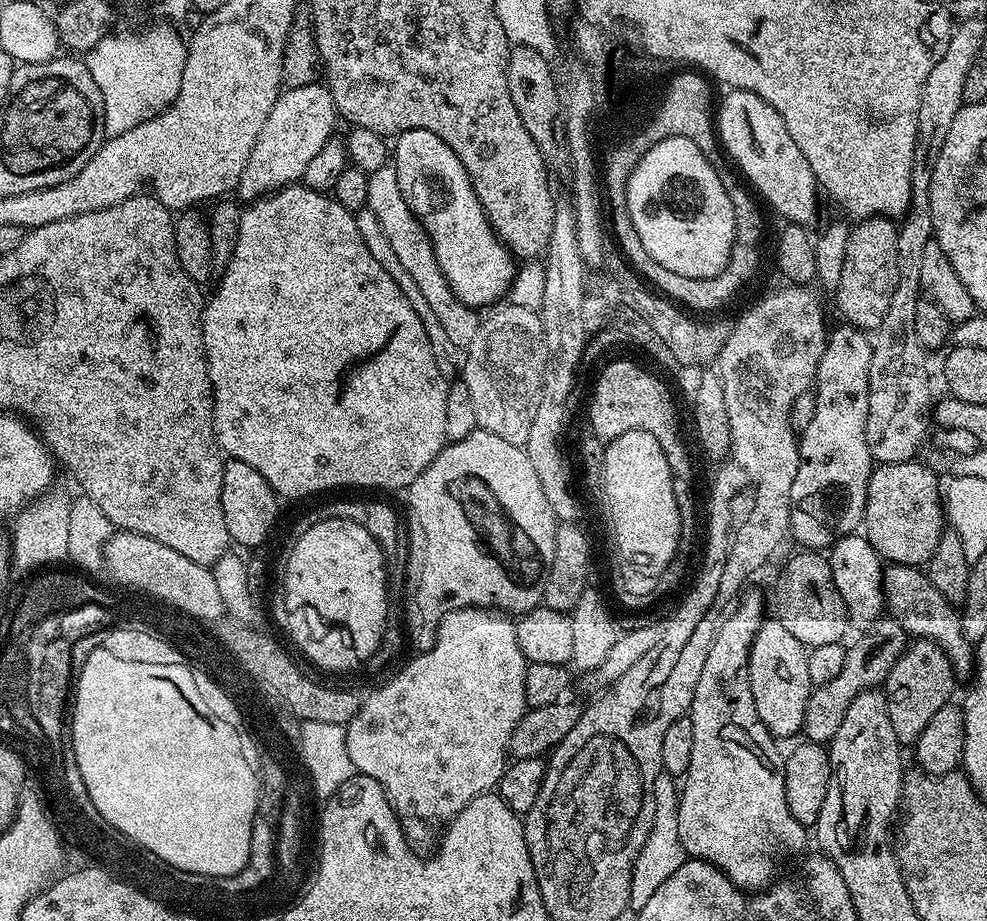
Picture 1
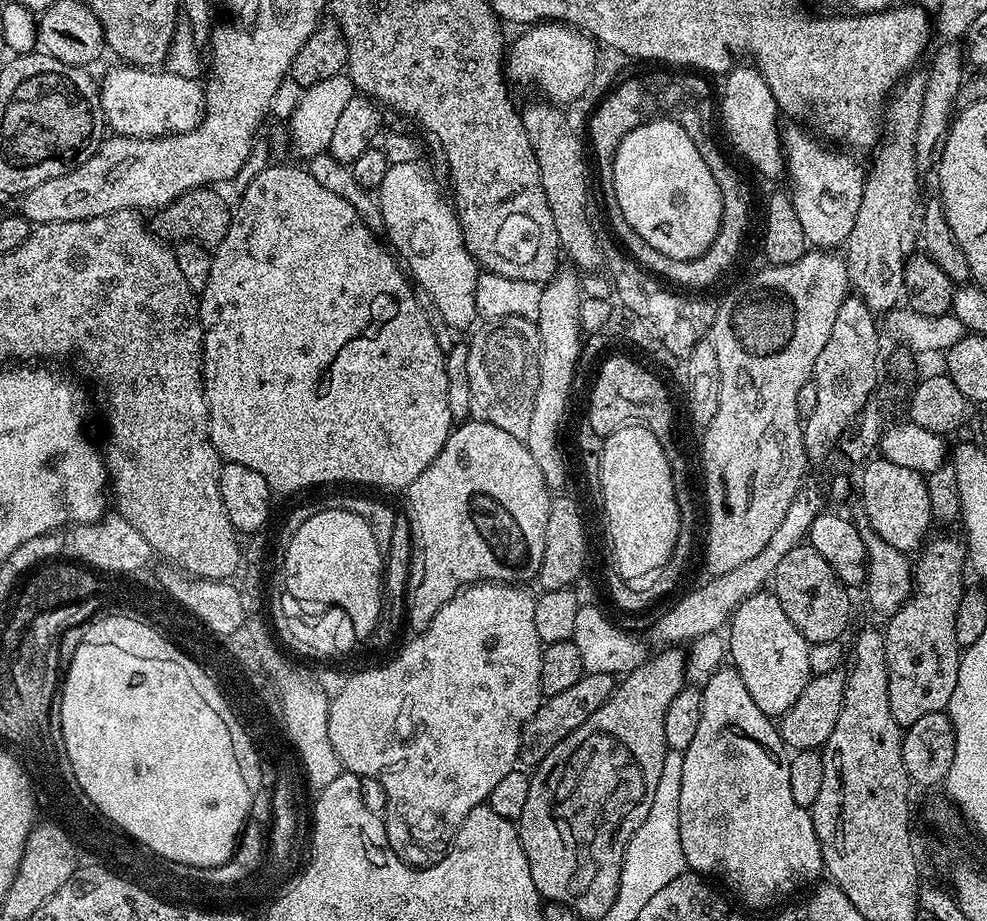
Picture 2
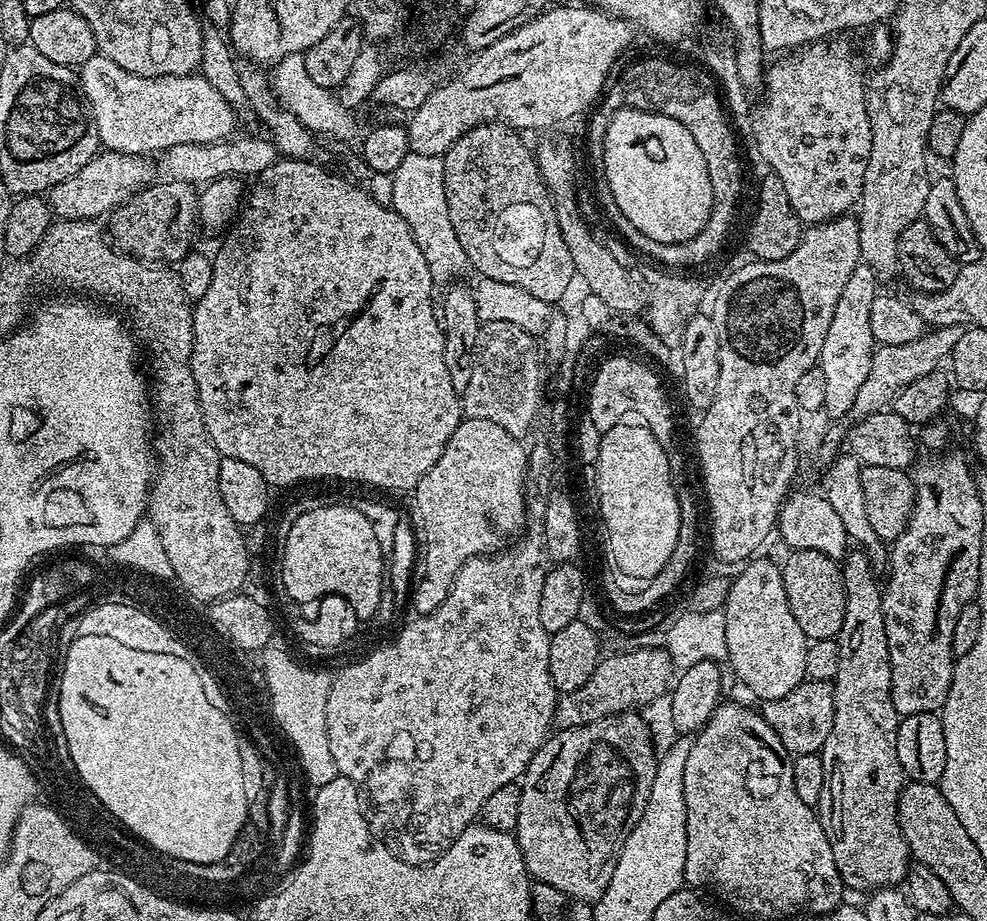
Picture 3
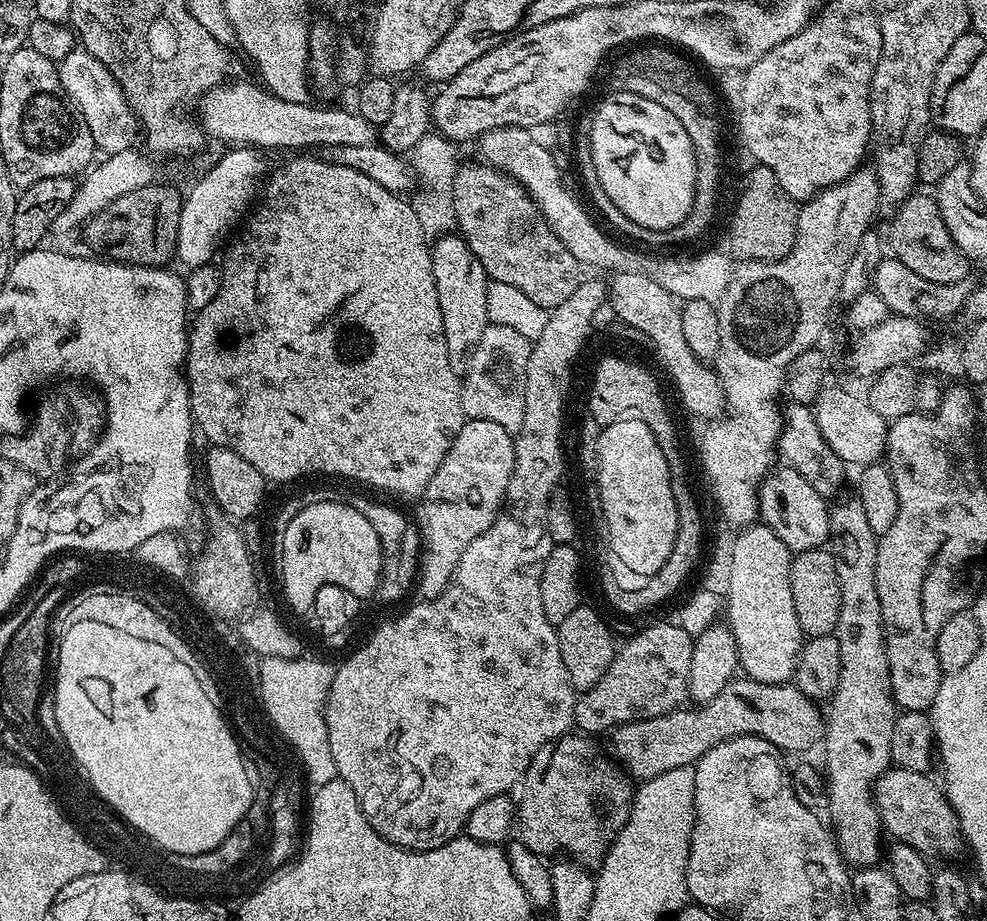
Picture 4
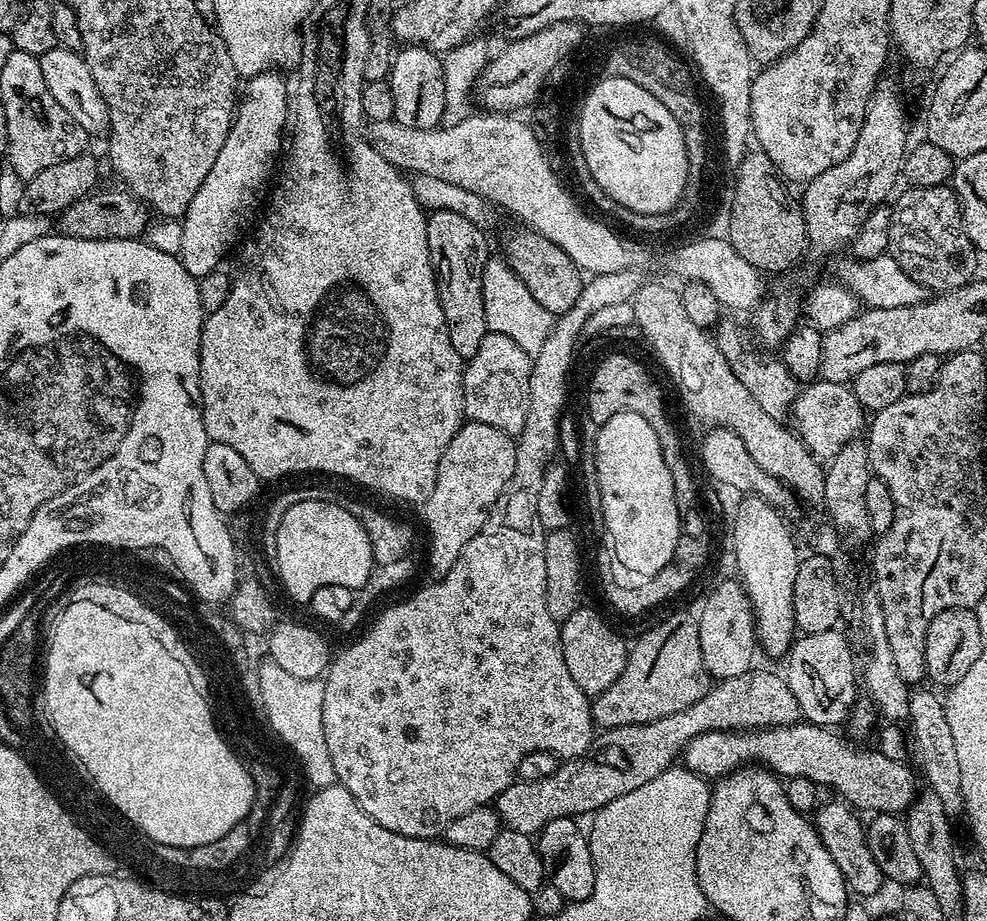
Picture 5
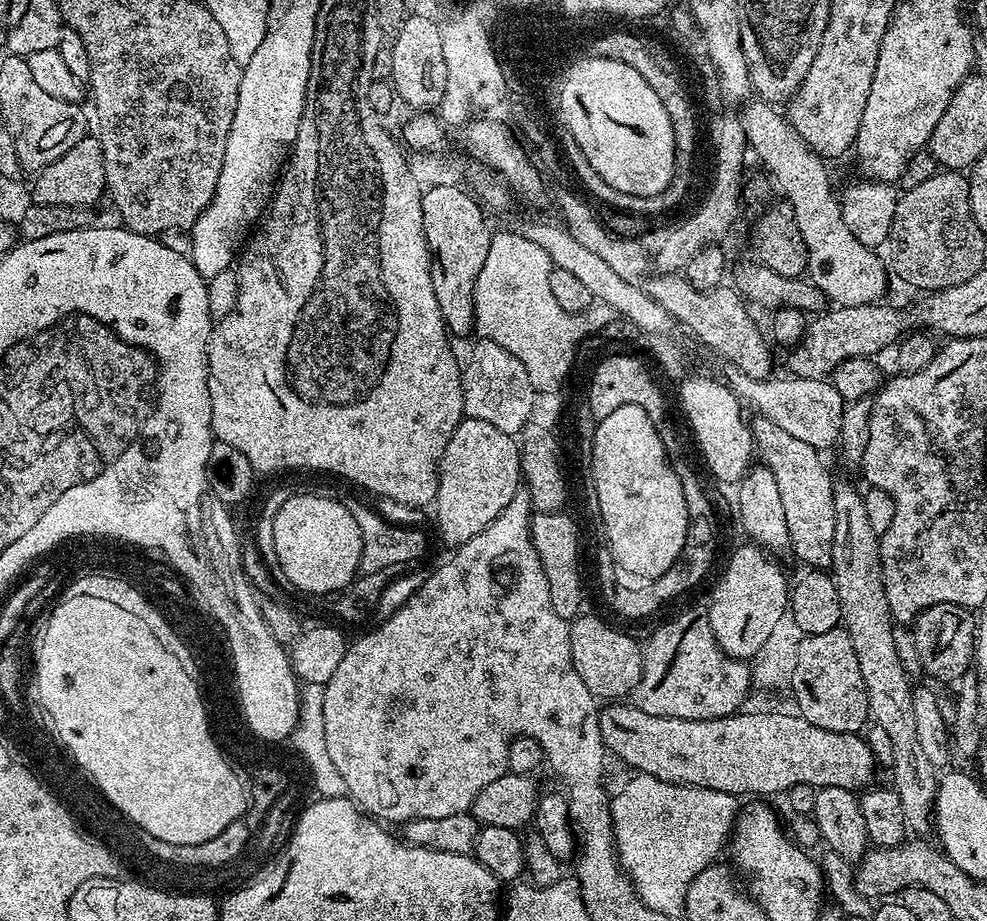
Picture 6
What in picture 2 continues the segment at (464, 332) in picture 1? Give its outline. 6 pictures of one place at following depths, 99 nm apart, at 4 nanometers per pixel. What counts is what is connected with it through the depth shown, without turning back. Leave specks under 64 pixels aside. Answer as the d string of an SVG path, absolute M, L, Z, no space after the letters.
M416 162L388 165L386 178L382 178L378 189L383 231L388 232L392 239L391 247L403 262L415 287L424 288L426 294L434 298L434 306L448 327L453 330L471 329L478 320L476 287L481 269L464 245L460 219L456 217L453 205L440 197L439 186L420 166Z

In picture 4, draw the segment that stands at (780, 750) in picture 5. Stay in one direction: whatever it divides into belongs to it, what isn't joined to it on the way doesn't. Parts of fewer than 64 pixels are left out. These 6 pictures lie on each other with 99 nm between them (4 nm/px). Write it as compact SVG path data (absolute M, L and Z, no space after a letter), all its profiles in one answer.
M895 766L882 773L872 785L872 796L876 800L880 822L883 831L893 836L893 841L914 846L914 850L929 858L956 856L960 851L965 851L964 833L960 831L960 823L948 800L947 792L930 777L928 772Z

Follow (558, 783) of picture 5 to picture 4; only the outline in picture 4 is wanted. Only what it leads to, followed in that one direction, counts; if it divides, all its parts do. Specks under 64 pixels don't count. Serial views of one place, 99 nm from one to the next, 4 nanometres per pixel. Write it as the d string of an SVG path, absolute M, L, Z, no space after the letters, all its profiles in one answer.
M733 678L728 685L710 702L675 708L661 716L651 716L645 720L635 720L629 724L621 724L610 733L612 739L611 755L615 757L621 768L628 773L633 781L643 782L650 778L658 778L658 774L666 774L666 770L678 770L678 766L692 766L702 758L718 742L729 740L735 736L761 736L766 738L781 753L804 752L821 743L824 738L826 716L821 705L811 700L795 683L767 684L747 678Z

